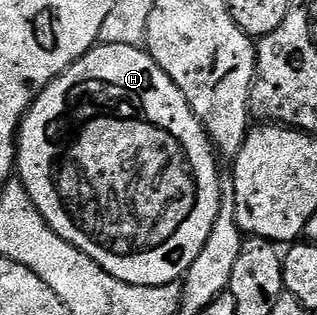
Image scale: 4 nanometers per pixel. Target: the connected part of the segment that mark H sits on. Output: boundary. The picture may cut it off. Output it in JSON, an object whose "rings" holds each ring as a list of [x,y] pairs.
{"rings":[[[100,43],[87,51],[34,100],[28,114],[20,122],[16,137],[16,171],[19,182],[32,199],[32,204],[40,212],[40,216],[50,225],[50,229],[70,245],[82,249],[86,257],[102,265],[102,269],[118,277],[118,281],[126,281],[139,287],[157,287],[183,280],[190,265],[194,265],[194,257],[202,253],[202,245],[206,245],[220,212],[222,182],[220,183],[220,175],[216,172],[215,158],[217,159],[217,156],[214,154],[212,140],[201,125],[199,117],[190,109],[178,85],[174,85],[172,78],[152,60],[147,50],[130,45]]]}

